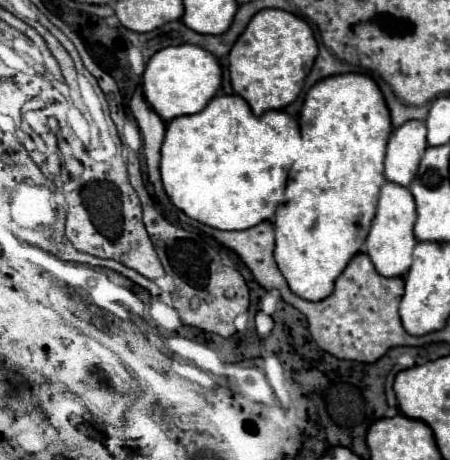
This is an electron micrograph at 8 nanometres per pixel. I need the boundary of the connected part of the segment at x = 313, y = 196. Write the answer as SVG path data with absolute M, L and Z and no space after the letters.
M359 72L335 74L319 80L307 92L297 122L301 136L293 158L299 157L299 160L289 170L289 182L285 182L287 198L275 214L275 262L293 294L309 302L319 302L333 292L335 278L361 250L369 234L377 208L377 194L385 182L383 158L393 126L379 86L373 78Z

